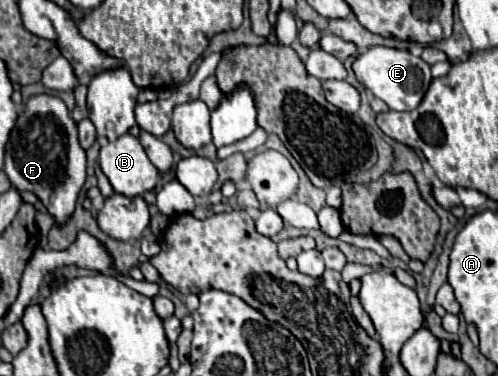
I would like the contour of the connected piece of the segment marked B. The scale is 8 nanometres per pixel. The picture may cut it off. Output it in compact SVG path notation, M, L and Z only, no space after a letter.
M129 133L101 147L99 165L119 195L143 195L153 191L159 181L159 171L149 161L143 145Z

